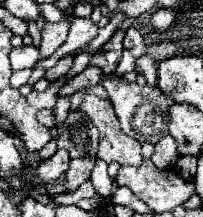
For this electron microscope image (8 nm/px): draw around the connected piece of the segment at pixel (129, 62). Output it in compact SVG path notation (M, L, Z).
M123 50L123 58L121 58L121 62L119 62L119 66L117 66L115 74L125 76L127 72L133 72L133 70L135 70L135 58L131 56L131 52L129 52L129 50Z

